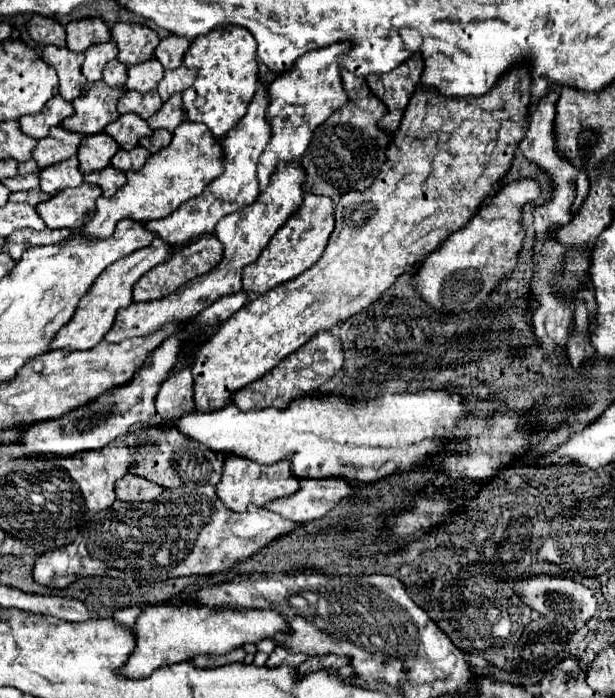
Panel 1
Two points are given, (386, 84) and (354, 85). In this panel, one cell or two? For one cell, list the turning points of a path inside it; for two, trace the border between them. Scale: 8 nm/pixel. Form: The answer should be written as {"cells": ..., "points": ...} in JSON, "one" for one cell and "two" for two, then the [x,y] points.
{"cells":"two","points":[[366,77],[368,88],[387,108],[386,115],[380,120],[378,128],[391,135]]}

